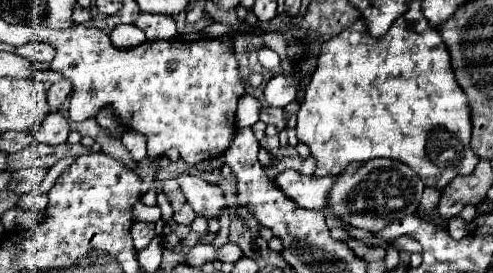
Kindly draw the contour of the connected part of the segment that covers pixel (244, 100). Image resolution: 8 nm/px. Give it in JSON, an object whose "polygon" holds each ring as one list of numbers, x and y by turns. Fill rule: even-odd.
{"polygon":[[243,95,237,107,237,127,253,127,259,121,261,107,263,105,259,99,255,99,253,95]]}

